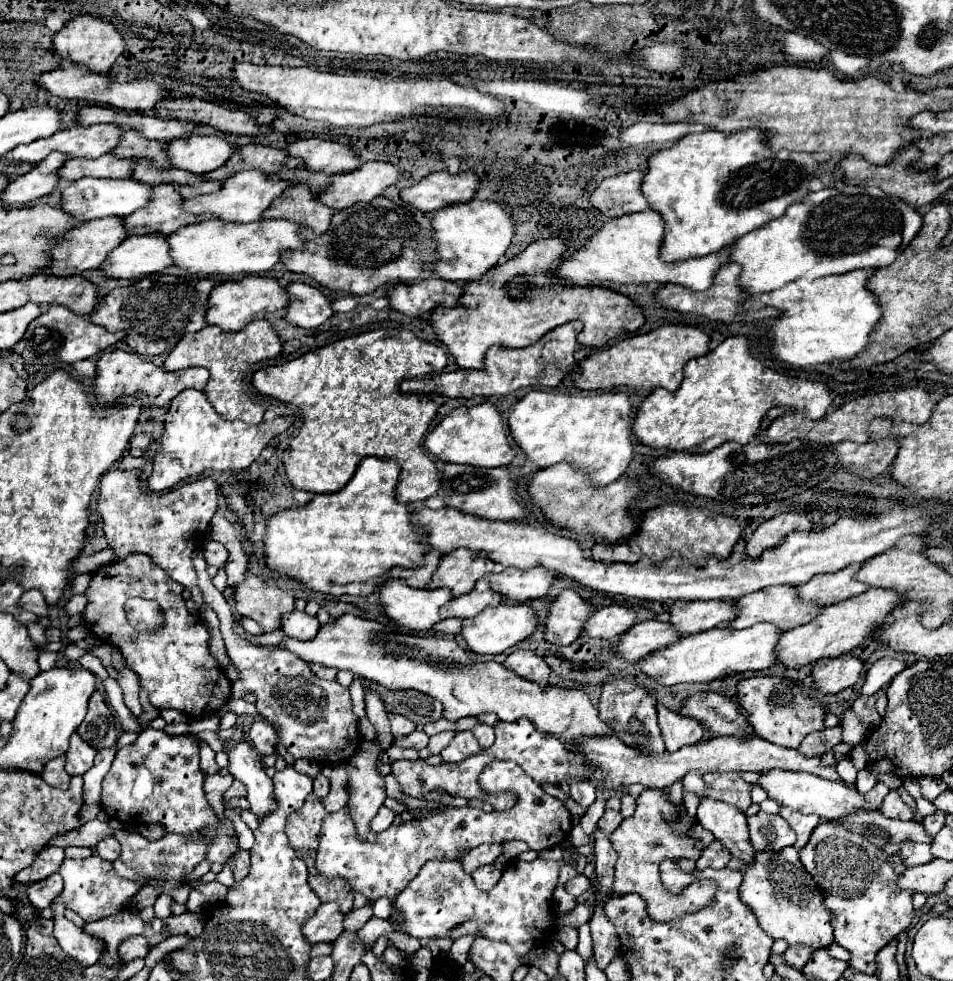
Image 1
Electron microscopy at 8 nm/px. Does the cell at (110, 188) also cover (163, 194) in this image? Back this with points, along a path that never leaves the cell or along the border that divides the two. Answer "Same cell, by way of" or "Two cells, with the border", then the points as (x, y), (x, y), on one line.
Two cells, with the border (122, 218), (149, 204), (153, 186)

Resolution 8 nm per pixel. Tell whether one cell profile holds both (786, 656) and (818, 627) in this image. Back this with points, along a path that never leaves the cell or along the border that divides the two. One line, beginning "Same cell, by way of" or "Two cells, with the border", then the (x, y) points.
Same cell, by way of (798, 641)

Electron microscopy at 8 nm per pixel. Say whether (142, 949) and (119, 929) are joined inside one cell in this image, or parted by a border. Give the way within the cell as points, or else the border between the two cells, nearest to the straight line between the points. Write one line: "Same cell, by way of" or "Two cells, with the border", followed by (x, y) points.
Two cells, with the border (125, 964), (122, 961), (122, 959), (120, 959), (119, 956), (118, 949), (120, 943), (123, 943), (126, 940), (126, 937), (142, 934)

